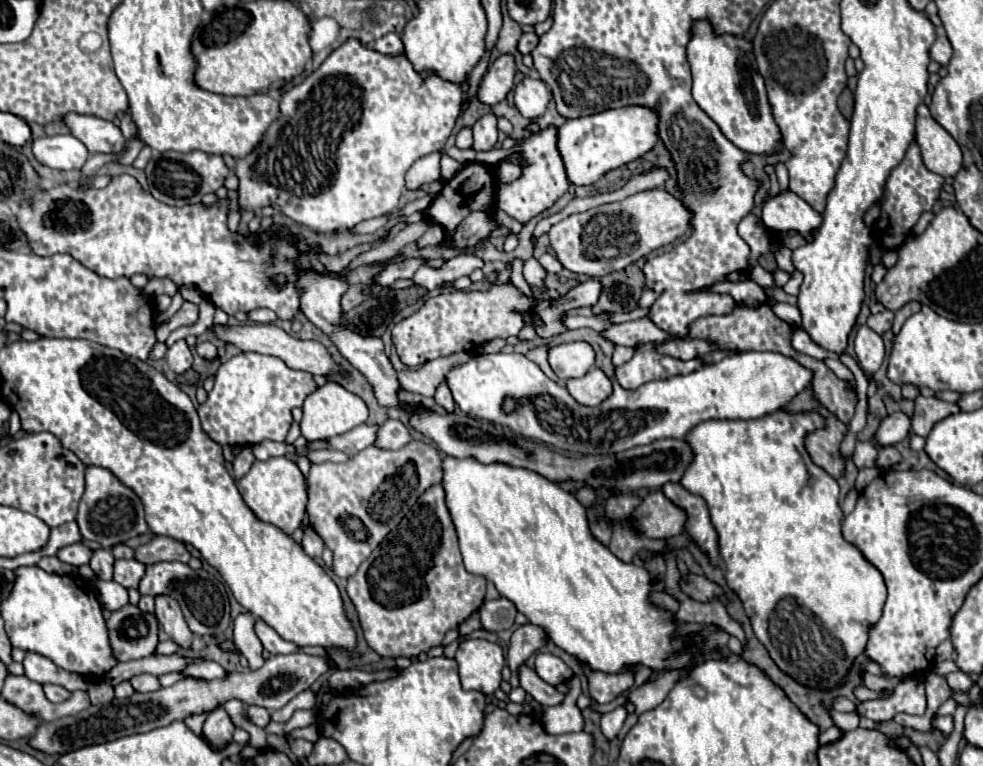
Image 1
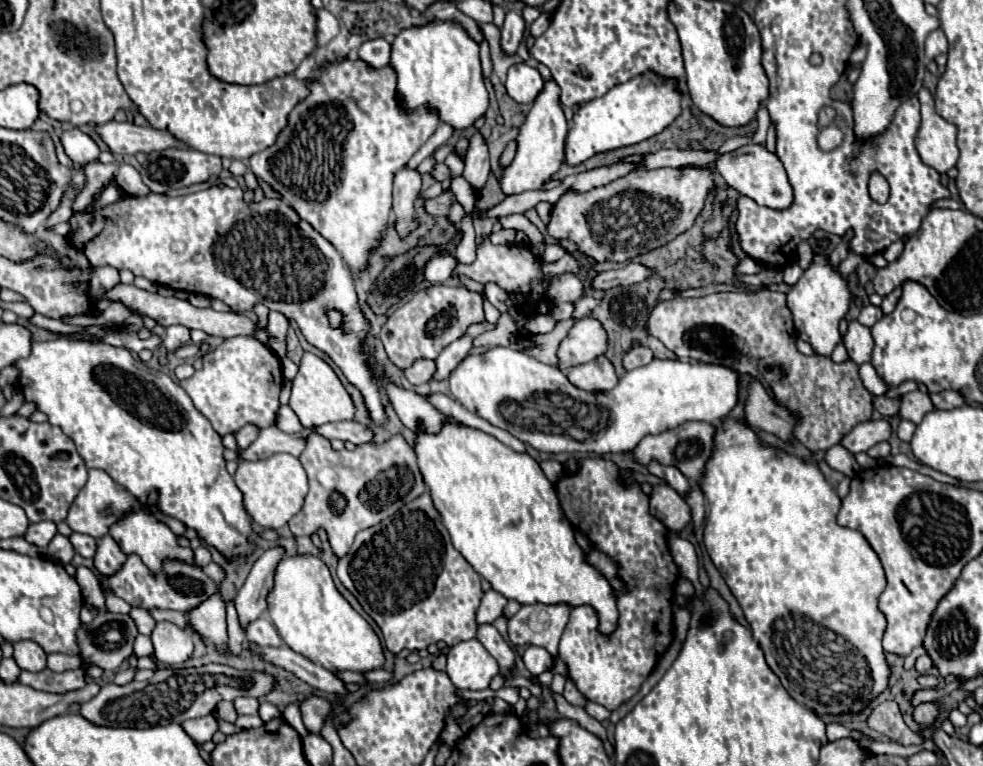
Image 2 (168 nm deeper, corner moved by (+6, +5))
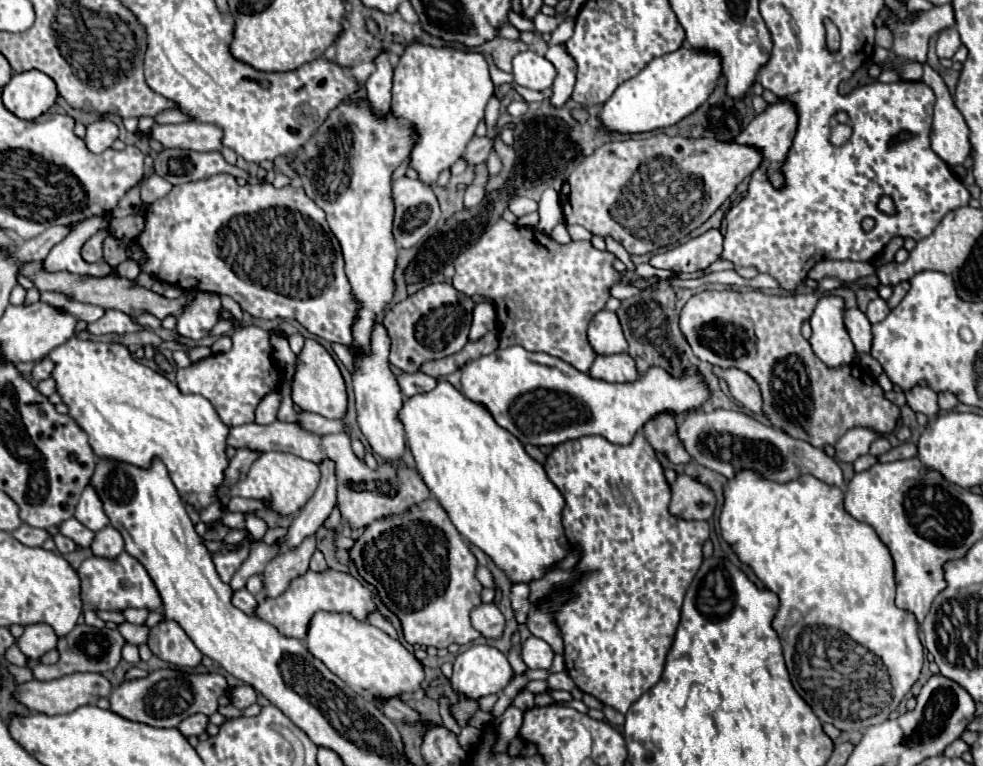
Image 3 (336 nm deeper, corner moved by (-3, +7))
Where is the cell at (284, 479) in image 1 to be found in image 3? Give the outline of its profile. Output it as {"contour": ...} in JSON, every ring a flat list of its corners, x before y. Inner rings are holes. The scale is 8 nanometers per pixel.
{"contour":[[262,452,248,470,246,480,240,480,230,490,230,496,254,498,254,500,268,500,270,508,280,514,292,514,300,510,314,494,320,482,320,468,318,464,298,458,290,452]]}

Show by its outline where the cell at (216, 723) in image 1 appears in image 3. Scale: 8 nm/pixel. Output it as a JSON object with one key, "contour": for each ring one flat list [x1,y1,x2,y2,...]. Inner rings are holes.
{"contour":[[192,714,190,718,182,720,176,728,178,728,184,736,198,736,198,734,204,732,206,724,208,724,208,718,206,718,204,714]]}

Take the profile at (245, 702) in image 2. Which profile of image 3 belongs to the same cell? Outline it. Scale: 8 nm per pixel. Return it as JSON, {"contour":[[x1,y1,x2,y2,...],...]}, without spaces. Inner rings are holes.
{"contour":[[234,686,228,690,228,698,230,698,230,704,236,706,236,708,246,708,250,704,256,702,256,692,252,686]]}

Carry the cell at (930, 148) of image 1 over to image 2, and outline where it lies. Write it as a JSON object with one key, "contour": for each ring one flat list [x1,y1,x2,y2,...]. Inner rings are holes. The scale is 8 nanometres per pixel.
{"contour":[[921,88,917,98,921,104,921,128,915,136,917,152,927,166,943,174,953,168,959,158,959,148,955,142,957,128,935,112,933,96,925,88]]}

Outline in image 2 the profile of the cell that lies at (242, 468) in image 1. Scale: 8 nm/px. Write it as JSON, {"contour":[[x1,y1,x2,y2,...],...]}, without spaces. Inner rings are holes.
{"contour":[[245,426,245,428,241,428,237,434,235,434,235,438,237,438,237,454,241,454,255,438,257,438,257,434,259,434,259,428,257,426]]}

